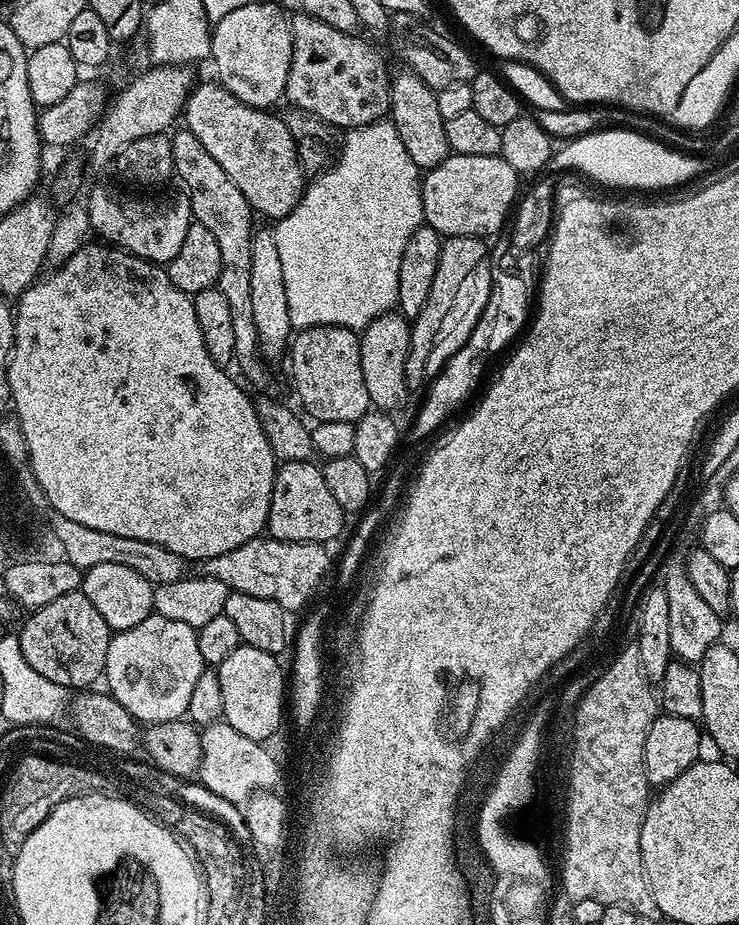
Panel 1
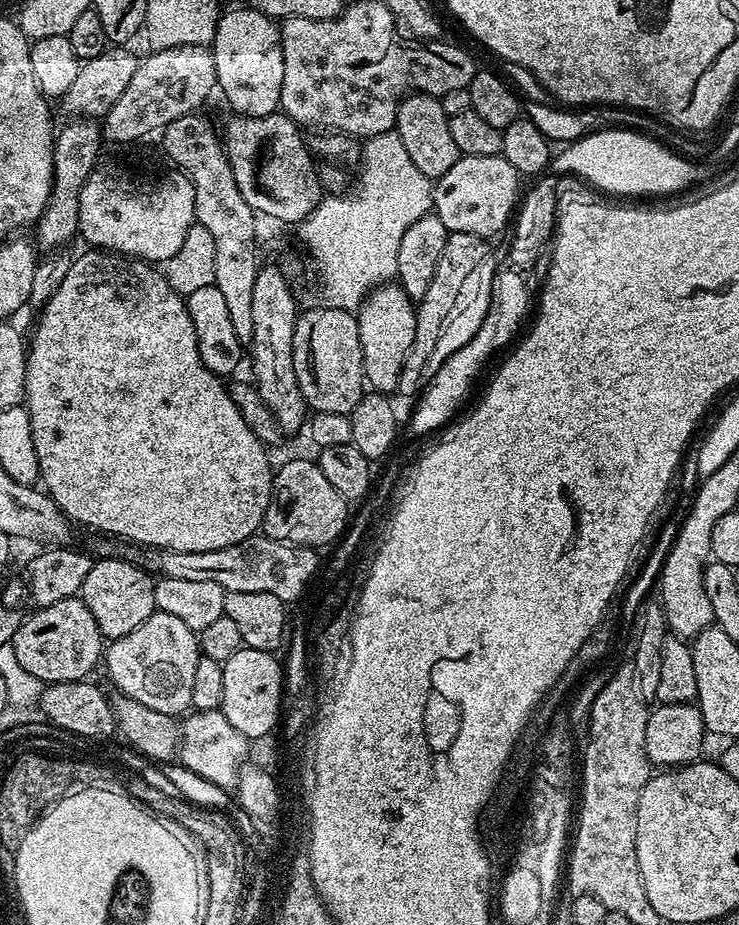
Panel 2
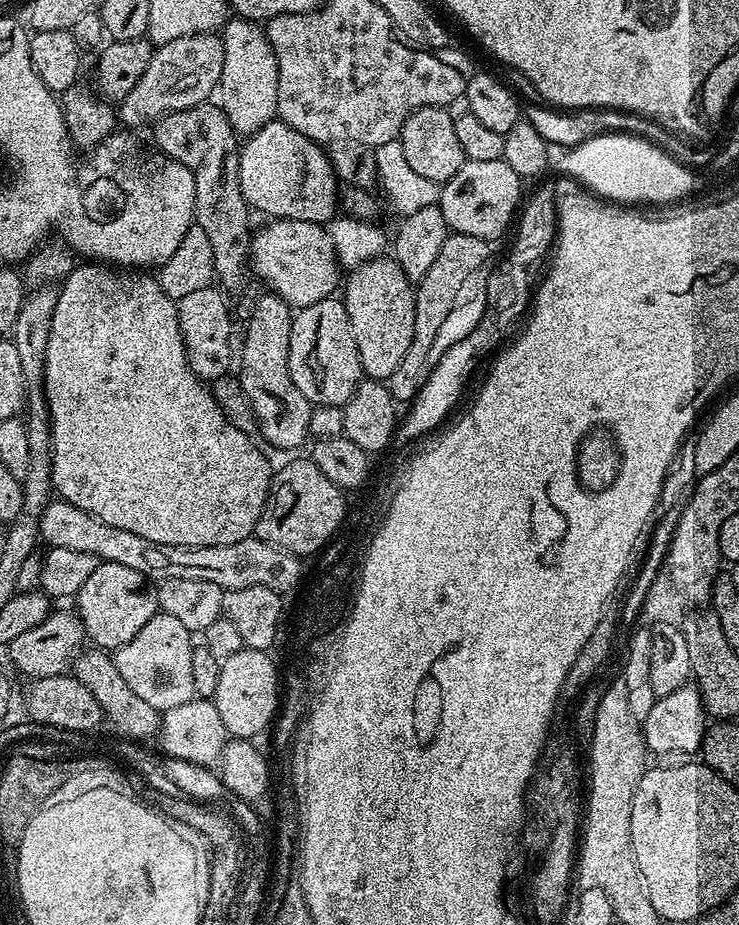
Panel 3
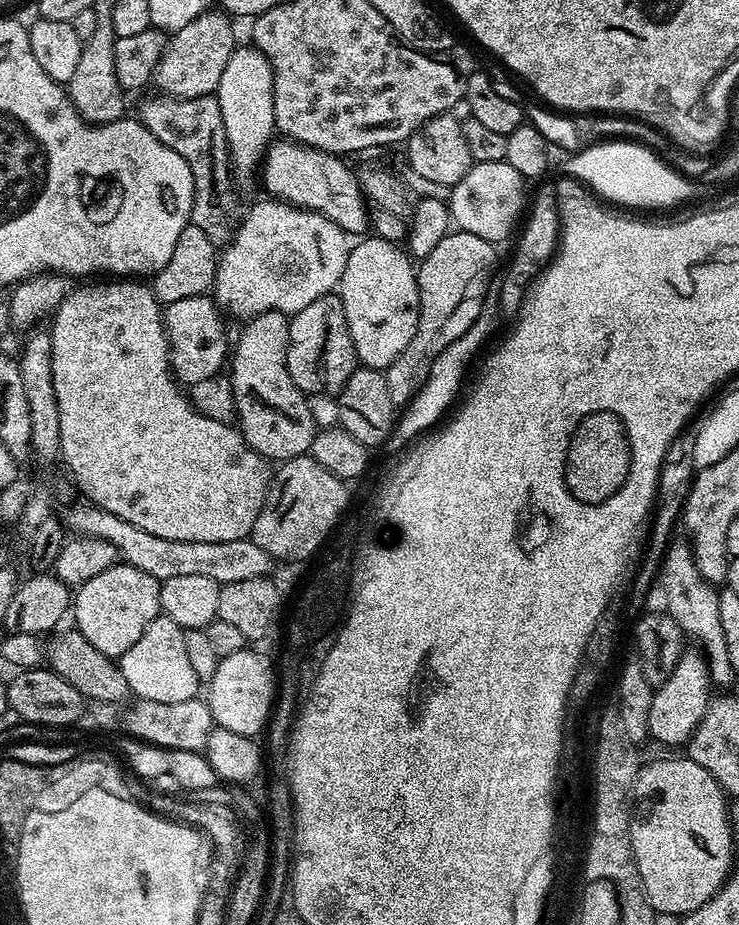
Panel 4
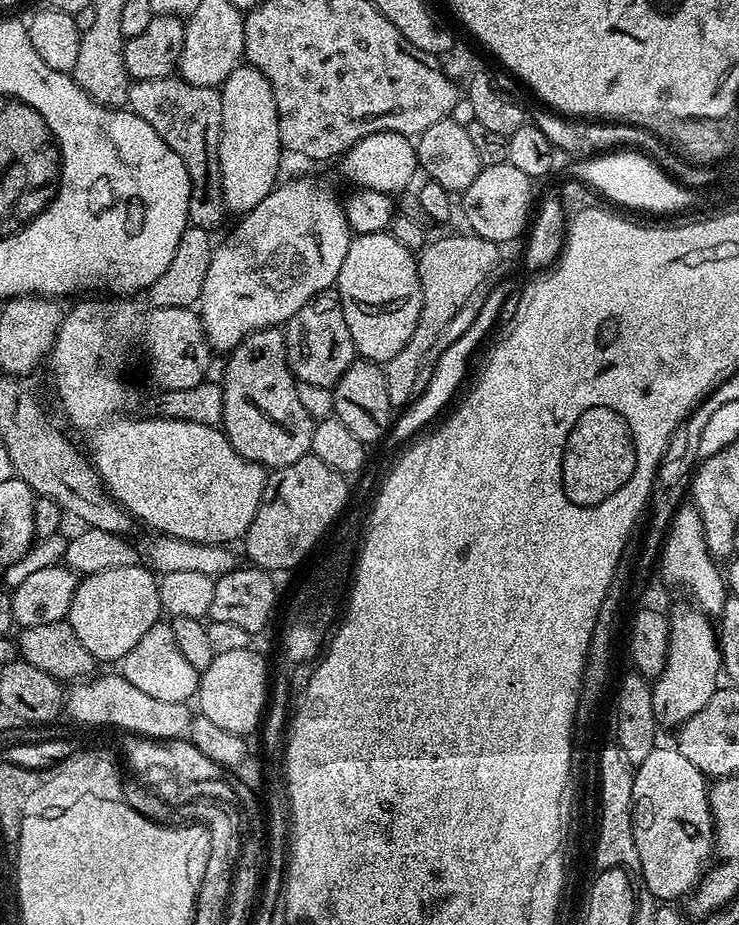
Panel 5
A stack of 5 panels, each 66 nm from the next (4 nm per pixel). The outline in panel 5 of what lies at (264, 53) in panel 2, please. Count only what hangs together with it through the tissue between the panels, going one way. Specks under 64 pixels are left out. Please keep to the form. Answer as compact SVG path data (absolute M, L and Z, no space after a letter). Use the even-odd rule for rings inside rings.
M244 62L234 69L218 91L222 98L222 126L218 162L220 163L220 189L225 209L229 213L243 214L254 210L266 194L278 183L280 172L280 127L278 106L274 102L274 90L264 74Z

